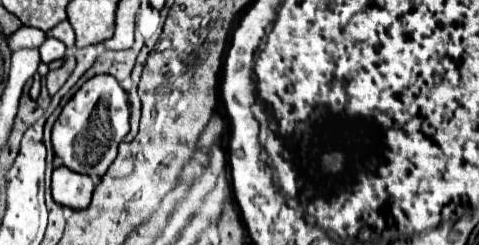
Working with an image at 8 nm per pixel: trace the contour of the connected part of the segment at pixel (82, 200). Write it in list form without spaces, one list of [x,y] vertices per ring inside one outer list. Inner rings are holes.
[[[63,165],[53,171],[51,191],[53,191],[53,199],[59,205],[67,205],[73,209],[85,209],[91,201],[93,189],[95,189],[93,179],[83,173],[75,173]]]

